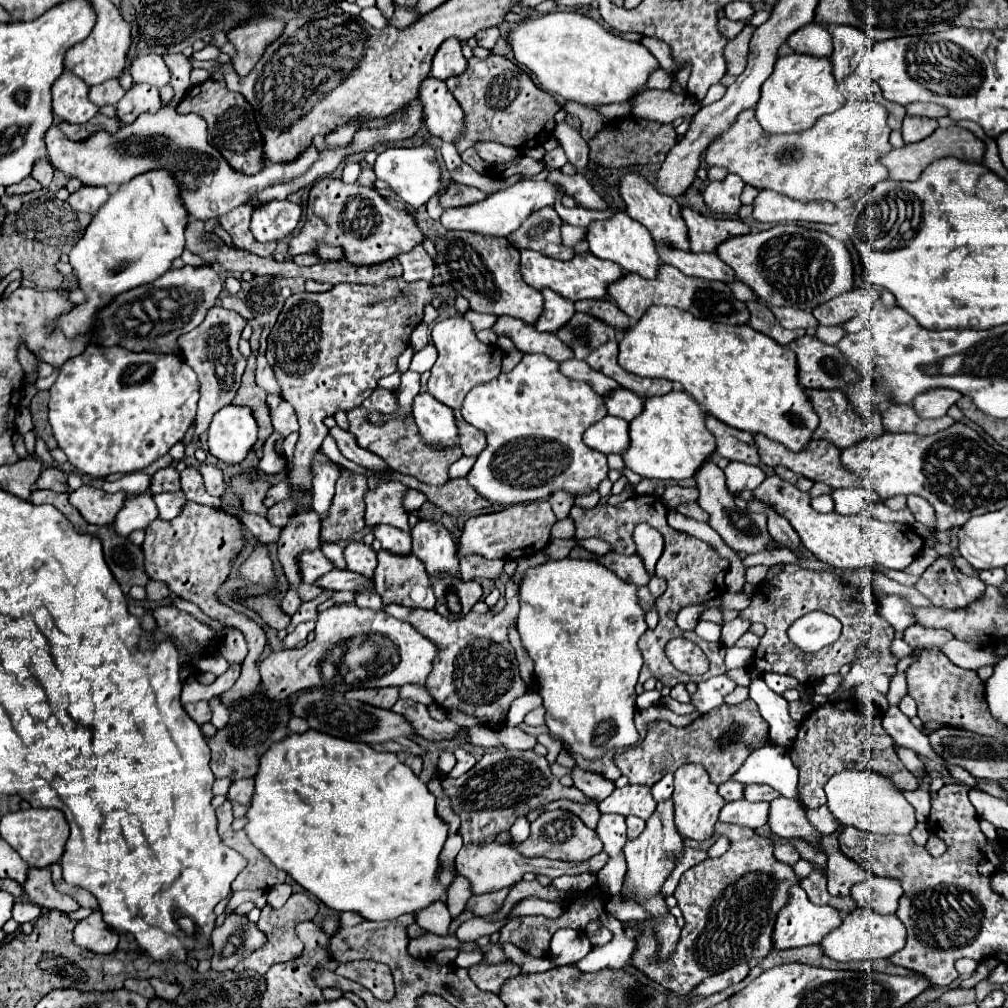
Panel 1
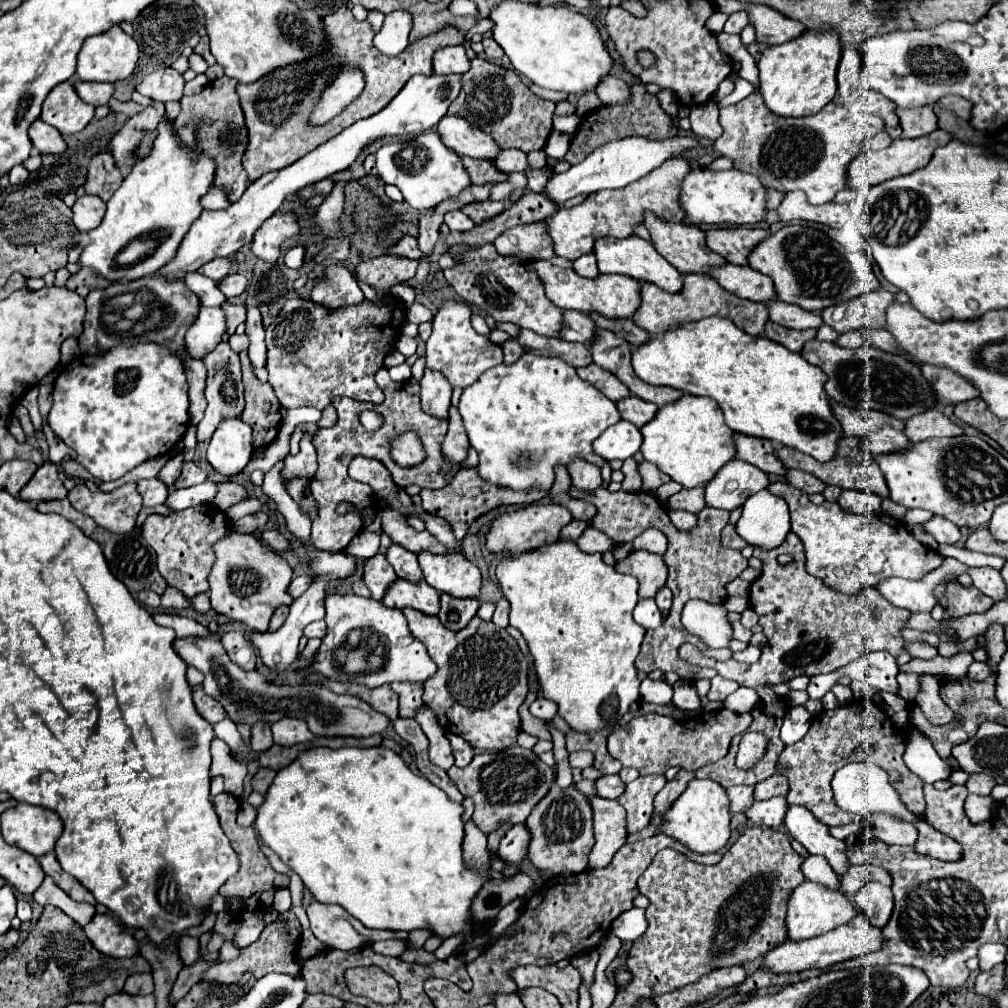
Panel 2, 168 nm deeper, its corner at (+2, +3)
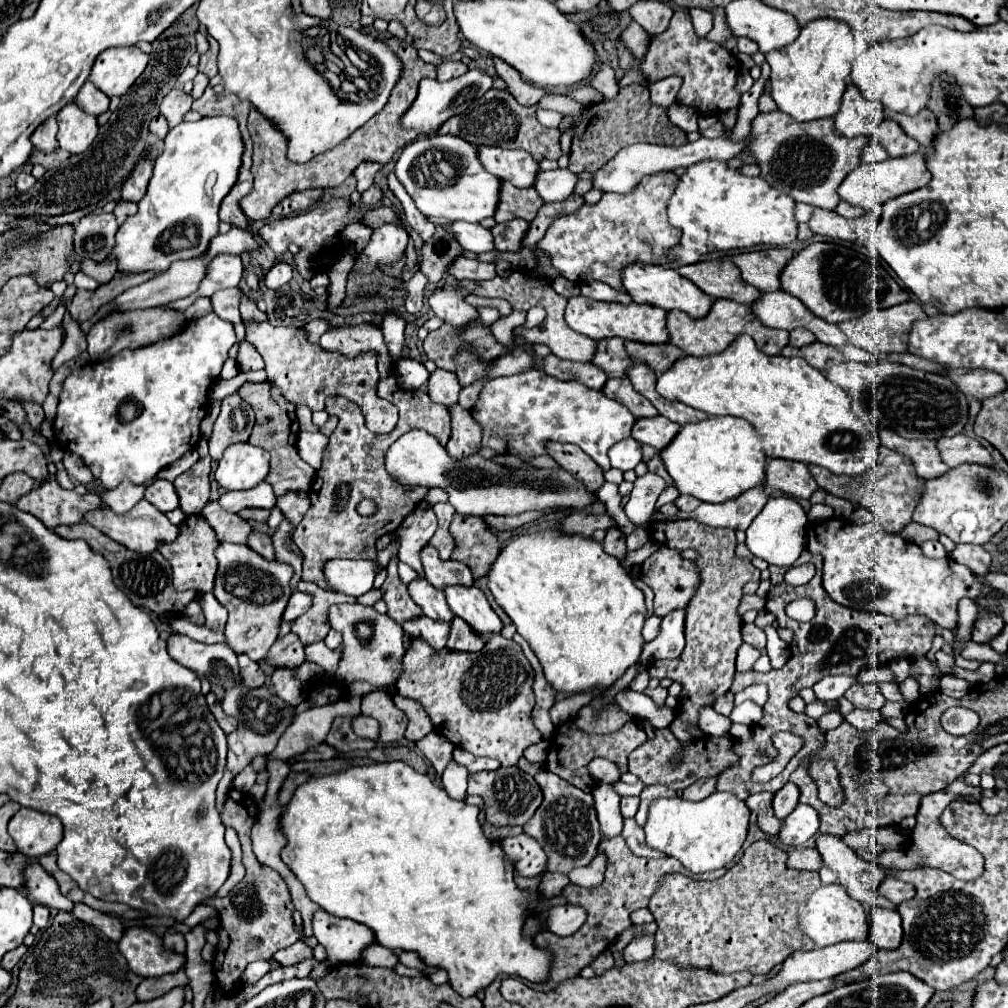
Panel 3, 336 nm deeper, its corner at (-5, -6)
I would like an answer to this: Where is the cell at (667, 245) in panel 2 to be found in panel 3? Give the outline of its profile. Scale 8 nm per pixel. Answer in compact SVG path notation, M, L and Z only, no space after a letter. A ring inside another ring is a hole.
M729 259L677 267L677 271L713 299L731 299L743 305L753 305L753 301L761 299L761 291L745 283L739 267Z

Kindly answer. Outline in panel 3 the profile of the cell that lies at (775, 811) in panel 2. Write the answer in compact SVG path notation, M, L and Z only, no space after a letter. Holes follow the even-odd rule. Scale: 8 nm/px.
M799 803L795 807L795 811L783 819L783 829L779 833L779 839L783 845L803 845L805 841L809 841L811 837L815 837L819 833L819 815L815 809L811 809L809 805Z

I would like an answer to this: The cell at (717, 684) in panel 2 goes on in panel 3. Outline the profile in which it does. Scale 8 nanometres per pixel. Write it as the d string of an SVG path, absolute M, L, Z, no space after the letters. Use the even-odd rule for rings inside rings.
M749 685L749 687L745 687L743 691L739 691L737 695L735 695L735 705L739 705L739 703L743 703L743 701L753 701L753 703L757 703L759 707L763 707L765 705L765 701L767 701L767 685Z

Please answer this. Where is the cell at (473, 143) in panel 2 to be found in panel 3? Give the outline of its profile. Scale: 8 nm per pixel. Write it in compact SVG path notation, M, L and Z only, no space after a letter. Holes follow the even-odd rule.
M479 147L479 157L483 167L499 175L503 181L513 183L519 189L527 189L535 185L535 171L539 165L527 151L517 149L501 149L501 147Z

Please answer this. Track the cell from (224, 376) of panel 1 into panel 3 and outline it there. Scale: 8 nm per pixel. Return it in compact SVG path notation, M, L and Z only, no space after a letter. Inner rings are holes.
M239 393L223 399L221 413L215 421L213 435L209 439L209 455L213 461L223 457L223 451L231 443L245 443L255 425L255 415L249 403L245 403Z

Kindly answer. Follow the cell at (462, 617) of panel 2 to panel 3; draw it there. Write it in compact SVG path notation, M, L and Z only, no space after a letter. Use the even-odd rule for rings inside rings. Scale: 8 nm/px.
M455 617L451 623L451 635L447 641L449 651L463 651L463 653L475 653L483 649L483 639L463 623L463 619Z

